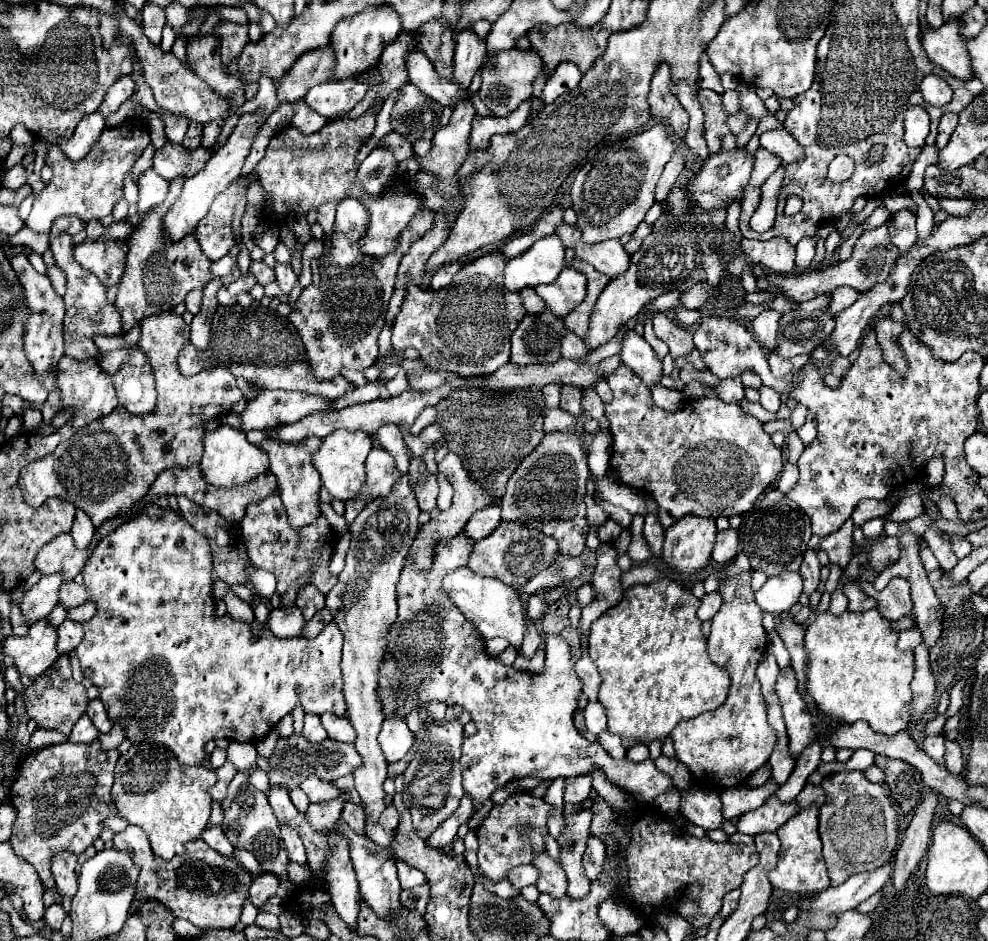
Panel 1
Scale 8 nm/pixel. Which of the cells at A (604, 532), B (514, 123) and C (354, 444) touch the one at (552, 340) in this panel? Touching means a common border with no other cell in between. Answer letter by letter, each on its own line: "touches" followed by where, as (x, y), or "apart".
A: apart
B: apart
C: apart

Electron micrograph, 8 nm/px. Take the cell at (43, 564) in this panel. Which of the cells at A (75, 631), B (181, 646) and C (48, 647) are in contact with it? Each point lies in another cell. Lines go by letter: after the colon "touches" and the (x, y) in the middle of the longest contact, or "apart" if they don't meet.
A: apart
B: touches (85, 563)
C: apart

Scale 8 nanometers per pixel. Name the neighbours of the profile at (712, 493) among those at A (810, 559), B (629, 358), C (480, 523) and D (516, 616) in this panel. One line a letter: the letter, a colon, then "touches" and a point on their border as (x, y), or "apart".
A: apart
B: touches (637, 374)
C: apart
D: apart

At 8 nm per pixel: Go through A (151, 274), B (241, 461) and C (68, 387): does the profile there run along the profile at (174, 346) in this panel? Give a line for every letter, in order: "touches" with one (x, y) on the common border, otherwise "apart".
A: touches (154, 314)
B: touches (202, 447)
C: touches (66, 438)

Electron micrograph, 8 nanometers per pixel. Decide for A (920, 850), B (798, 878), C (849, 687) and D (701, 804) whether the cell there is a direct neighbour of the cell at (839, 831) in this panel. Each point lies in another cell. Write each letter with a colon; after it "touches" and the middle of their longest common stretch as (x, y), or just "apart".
A: touches (894, 851)
B: touches (822, 847)
C: apart
D: apart

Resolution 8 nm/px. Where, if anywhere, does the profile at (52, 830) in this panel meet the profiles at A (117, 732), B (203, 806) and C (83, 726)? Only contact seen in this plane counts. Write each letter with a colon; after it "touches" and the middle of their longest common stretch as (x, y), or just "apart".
A: touches (102, 746)
B: touches (112, 784)
C: touches (81, 742)

